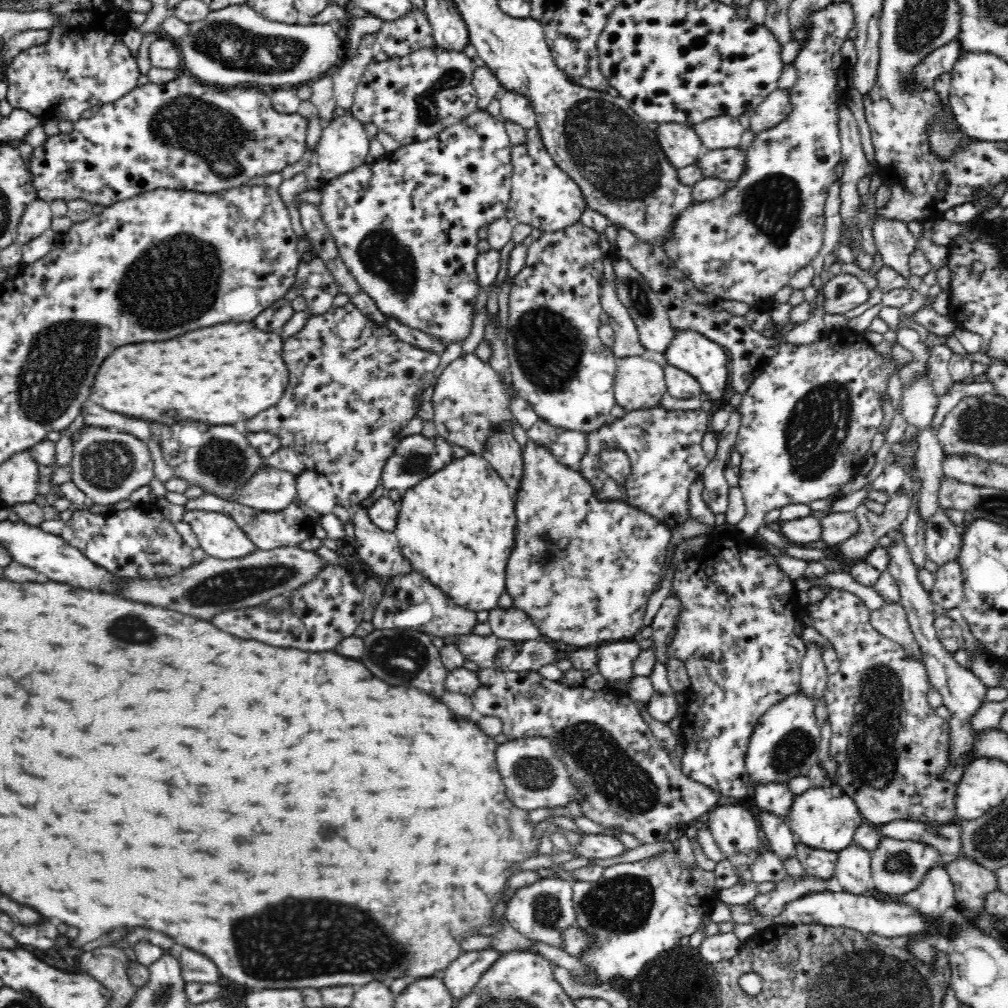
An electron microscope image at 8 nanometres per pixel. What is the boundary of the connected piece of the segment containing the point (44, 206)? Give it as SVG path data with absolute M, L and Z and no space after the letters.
M36 198L26 206L17 230L16 243L23 246L42 236L52 224L52 209L47 202Z

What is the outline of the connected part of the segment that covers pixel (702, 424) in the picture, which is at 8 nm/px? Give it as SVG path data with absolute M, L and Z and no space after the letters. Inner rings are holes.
M654 406L646 410L632 410L587 433L588 451L576 468L594 487L599 499L624 501L676 531L690 517L690 488L694 481L703 477L709 464L702 444L704 434L709 430L708 413L700 408L671 411ZM606 446L622 450L630 458L632 471L624 486L618 486L616 480L601 471L600 453Z

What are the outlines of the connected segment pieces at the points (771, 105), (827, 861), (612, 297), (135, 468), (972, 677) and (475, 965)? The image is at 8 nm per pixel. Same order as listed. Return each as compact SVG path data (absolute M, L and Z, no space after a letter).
M776 89L750 113L750 130L755 134L775 127L793 110L788 89Z
M798 842L795 857L802 863L808 875L822 879L830 879L835 876L837 852L815 849Z
M605 277L600 280L600 305L604 314L608 314L610 326L614 331L614 344L611 346L615 358L628 358L647 355L639 341L637 326L629 310L620 302L617 292Z
M85 426L80 431L80 438L73 443L72 483L96 504L113 505L120 500L129 500L130 494L142 486L149 486L155 478L154 461L146 443L137 436L104 427Z
M902 530L896 533L888 534L892 537L893 542L889 544L888 549L888 568L889 572L899 587L900 599L898 602L902 603L908 623L912 628L912 633L916 637L916 643L920 645L922 651L922 663L926 667L928 680L932 687L940 692L943 698L943 705L951 712L950 719L947 721L950 724L949 735L949 764L954 766L958 764L966 754L972 754L975 748L976 736L973 735L970 720L972 714L978 712L978 708L986 702L987 687L982 683L982 679L978 678L971 669L962 667L952 657L943 644L939 641L937 630L933 625L937 606L931 600L930 594L922 587L922 584L917 579L916 565L911 559L910 551L903 539Z
M492 948L477 952L464 952L444 972L442 980L453 998L462 1000L498 960L501 954Z

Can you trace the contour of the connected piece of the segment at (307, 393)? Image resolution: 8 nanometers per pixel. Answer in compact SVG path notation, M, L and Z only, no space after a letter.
M350 302L343 307L332 305L319 315L310 315L302 330L283 342L282 356L290 373L288 386L280 402L246 422L245 432L276 435L282 448L296 452L305 469L328 479L338 505L354 509L381 484L384 466L394 454L396 442L401 440L402 428L416 416L422 392L436 380L434 372L441 356L398 340L388 327L370 320Z

